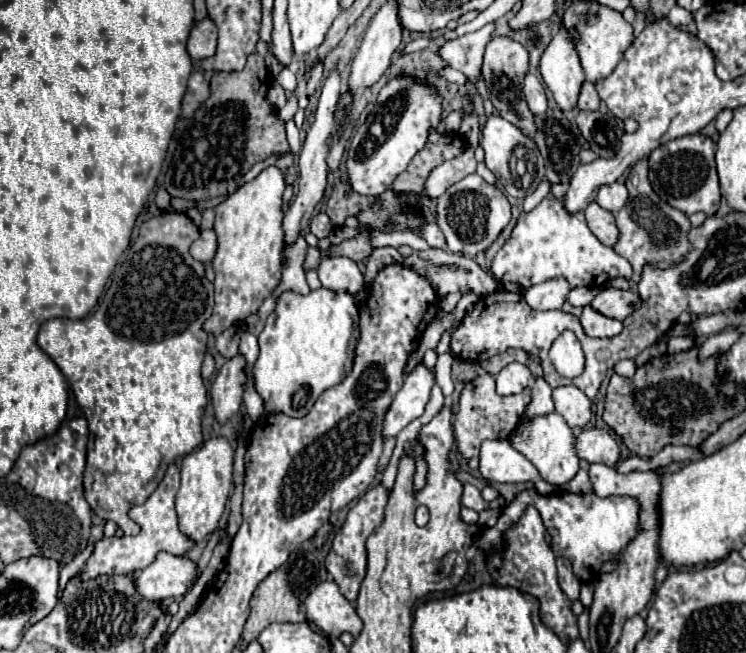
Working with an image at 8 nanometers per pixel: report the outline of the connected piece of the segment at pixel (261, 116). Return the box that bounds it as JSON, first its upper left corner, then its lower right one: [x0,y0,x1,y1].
[164,53,290,201]

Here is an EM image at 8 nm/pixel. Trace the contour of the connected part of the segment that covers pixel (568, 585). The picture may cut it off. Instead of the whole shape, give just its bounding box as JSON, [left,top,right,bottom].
[556,557,580,601]

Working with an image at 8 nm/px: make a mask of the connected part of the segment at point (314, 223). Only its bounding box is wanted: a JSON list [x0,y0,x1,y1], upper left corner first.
[309,213,333,239]

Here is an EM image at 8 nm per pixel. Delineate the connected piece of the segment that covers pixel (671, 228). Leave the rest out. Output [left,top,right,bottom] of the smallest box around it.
[614,161,690,283]

